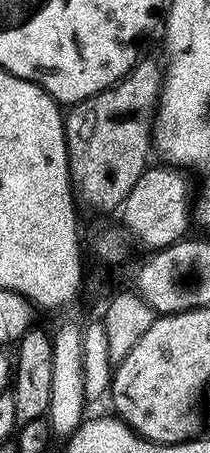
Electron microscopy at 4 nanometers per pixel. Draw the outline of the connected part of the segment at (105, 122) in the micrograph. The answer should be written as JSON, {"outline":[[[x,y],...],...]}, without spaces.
{"outline":[[[138,60],[131,72],[116,85],[76,102],[70,108],[73,110],[64,114],[65,142],[69,152],[69,180],[73,183],[76,200],[82,206],[85,204],[97,213],[109,213],[112,209],[113,212],[120,210],[125,204],[131,187],[135,187],[139,175],[143,175],[147,168],[148,161],[145,160],[148,159],[149,153],[151,154],[151,130],[161,95],[162,80],[162,66],[157,66],[153,61]]]}

